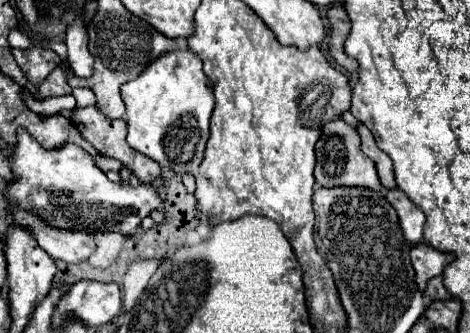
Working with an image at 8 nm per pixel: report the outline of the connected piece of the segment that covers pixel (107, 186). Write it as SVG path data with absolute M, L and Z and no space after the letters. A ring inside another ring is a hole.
M25 129L17 131L17 145L11 155L11 163L19 179L11 181L7 187L9 201L15 203L13 207L35 211L53 227L133 235L139 223L165 203L155 185L141 183L139 187L133 187L129 183L113 183L95 167L93 159L81 151L81 147L65 145L61 149L47 151Z

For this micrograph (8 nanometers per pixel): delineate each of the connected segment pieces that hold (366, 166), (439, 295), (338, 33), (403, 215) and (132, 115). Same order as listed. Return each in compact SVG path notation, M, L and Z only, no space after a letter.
M335 117L333 121L323 125L323 133L315 145L317 153L317 165L315 165L315 181L321 187L339 187L339 185L363 185L371 189L381 189L375 163L361 151L361 141L357 129L347 125L341 117Z
M435 277L435 279L431 279L431 283L427 285L427 289L425 289L425 295L429 297L429 299L449 299L451 295L447 293L447 289L443 287L443 279L441 277Z
M339 5L329 7L327 9L327 21L329 21L329 29L331 29L331 35L329 35L331 57L335 59L337 65L345 67L347 71L357 71L357 61L347 57L345 51L343 51L343 43L349 35L349 27L351 27L351 21L347 19L347 13Z
M401 189L387 191L387 201L397 209L405 239L413 245L419 243L423 239L423 225L425 225L423 211L419 211L419 207Z
M181 47L157 57L137 79L123 83L121 97L127 107L129 145L133 149L179 173L197 171L209 139L213 91L201 69L201 59L191 49Z

